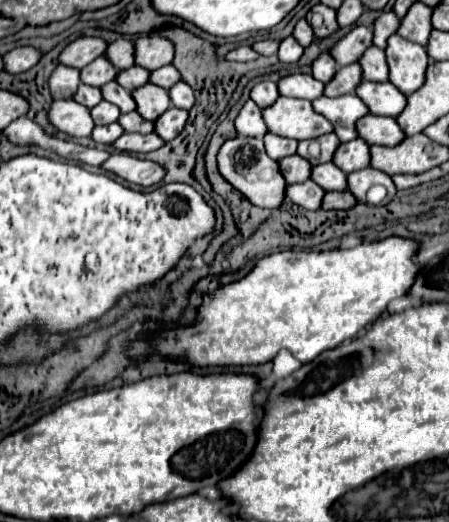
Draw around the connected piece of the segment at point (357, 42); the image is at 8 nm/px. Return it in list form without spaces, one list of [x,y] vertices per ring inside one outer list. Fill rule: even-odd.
[[[355,26],[349,34],[345,34],[333,48],[331,48],[331,56],[335,58],[335,62],[339,66],[345,64],[353,64],[359,60],[359,56],[365,52],[365,48],[371,46],[373,40],[373,32],[365,26]]]

